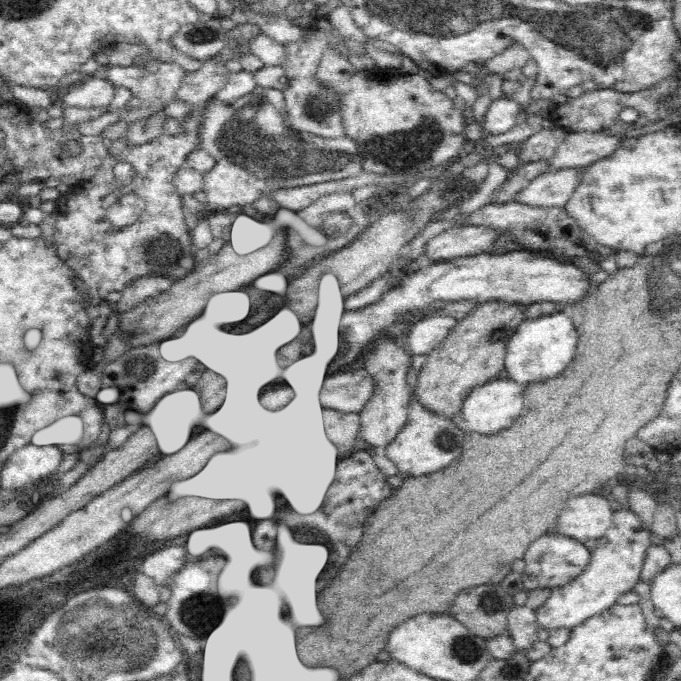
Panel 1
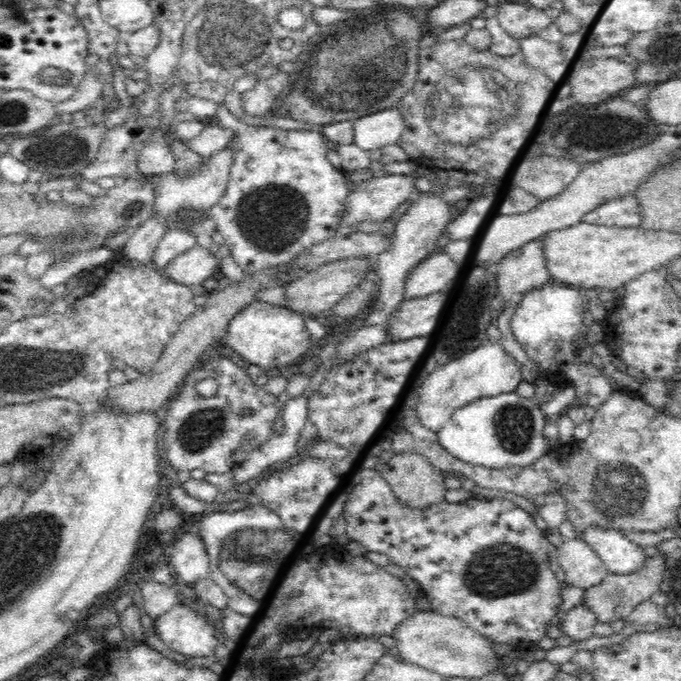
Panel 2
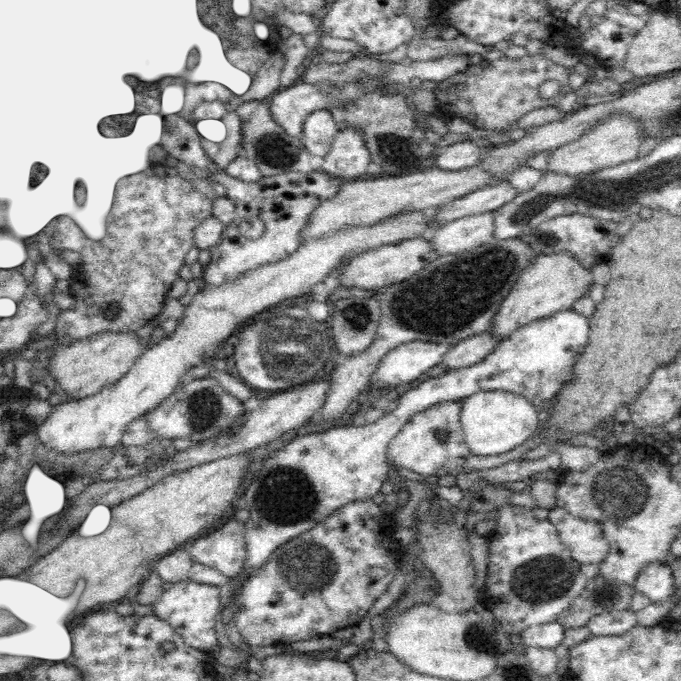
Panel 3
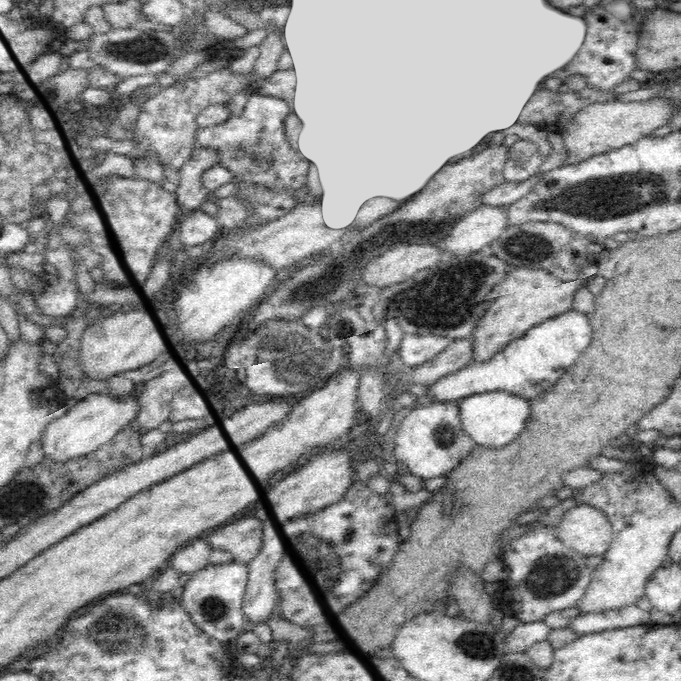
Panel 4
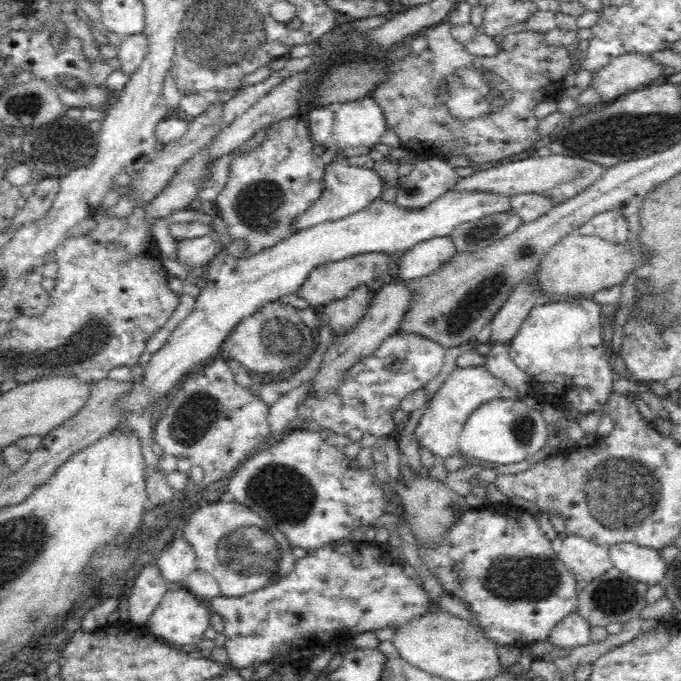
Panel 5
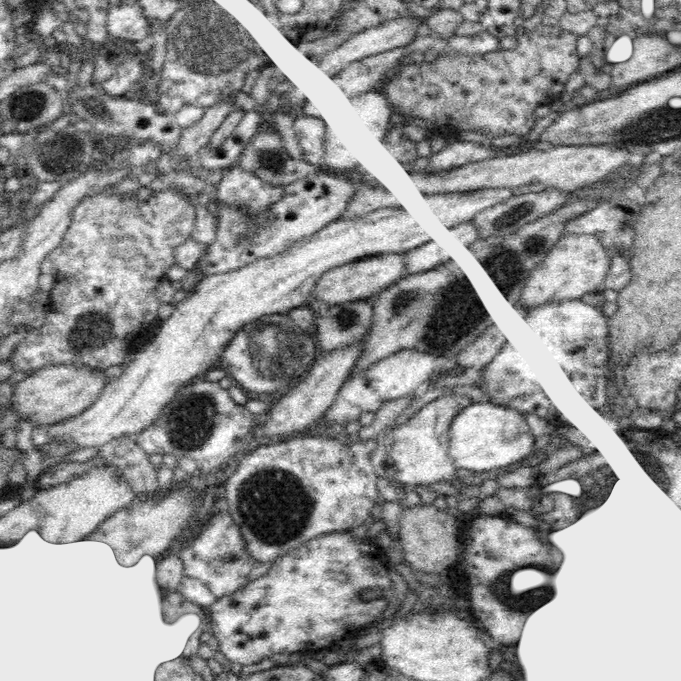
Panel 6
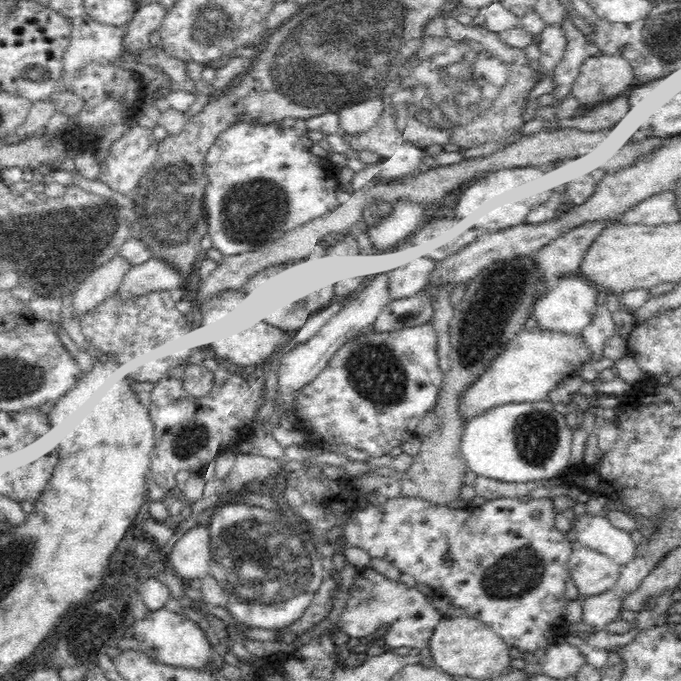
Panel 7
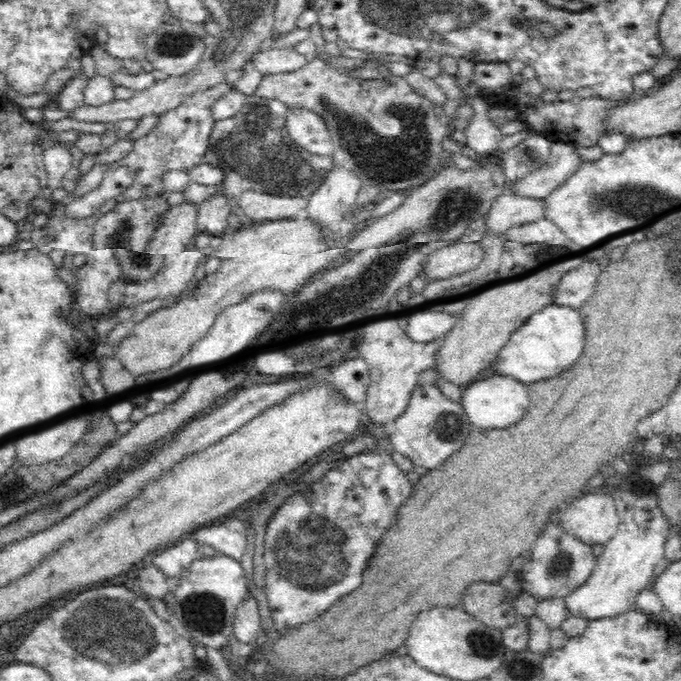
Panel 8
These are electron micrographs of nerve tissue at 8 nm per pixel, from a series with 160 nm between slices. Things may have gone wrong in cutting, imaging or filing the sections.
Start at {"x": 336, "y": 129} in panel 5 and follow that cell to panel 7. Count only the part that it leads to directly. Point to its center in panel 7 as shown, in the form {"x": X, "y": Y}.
{"x": 355, "y": 120}

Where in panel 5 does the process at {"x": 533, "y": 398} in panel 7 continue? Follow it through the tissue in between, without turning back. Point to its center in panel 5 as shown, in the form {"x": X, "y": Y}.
{"x": 466, "y": 389}

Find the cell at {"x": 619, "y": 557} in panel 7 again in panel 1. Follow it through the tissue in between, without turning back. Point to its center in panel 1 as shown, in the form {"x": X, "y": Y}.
{"x": 670, "y": 590}

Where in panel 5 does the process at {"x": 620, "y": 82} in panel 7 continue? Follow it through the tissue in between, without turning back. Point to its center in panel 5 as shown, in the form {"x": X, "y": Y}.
{"x": 633, "y": 71}

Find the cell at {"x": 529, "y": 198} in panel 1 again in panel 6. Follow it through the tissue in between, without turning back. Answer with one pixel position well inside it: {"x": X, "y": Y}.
{"x": 431, "y": 255}

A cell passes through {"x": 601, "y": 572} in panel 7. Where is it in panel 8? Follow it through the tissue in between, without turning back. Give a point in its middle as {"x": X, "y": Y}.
{"x": 593, "y": 520}

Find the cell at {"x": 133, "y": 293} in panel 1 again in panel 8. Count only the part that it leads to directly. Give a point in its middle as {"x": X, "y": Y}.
{"x": 172, "y": 239}

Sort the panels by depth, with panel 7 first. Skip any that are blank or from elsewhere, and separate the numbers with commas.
7, 2, 5, 6, 3, 4, 8, 1

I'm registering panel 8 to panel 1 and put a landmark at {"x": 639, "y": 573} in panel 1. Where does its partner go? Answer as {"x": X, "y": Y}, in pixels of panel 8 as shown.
{"x": 648, "y": 570}

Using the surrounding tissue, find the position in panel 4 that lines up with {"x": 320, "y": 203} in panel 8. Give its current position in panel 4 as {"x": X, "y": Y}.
{"x": 311, "y": 201}

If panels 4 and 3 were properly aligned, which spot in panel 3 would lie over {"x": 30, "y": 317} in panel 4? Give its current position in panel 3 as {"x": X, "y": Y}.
{"x": 29, "y": 320}

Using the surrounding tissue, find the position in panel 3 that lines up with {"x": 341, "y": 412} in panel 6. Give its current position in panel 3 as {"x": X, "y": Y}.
{"x": 352, "y": 402}

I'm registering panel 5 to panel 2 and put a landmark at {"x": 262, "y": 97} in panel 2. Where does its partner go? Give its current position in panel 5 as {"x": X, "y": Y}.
{"x": 253, "y": 92}

